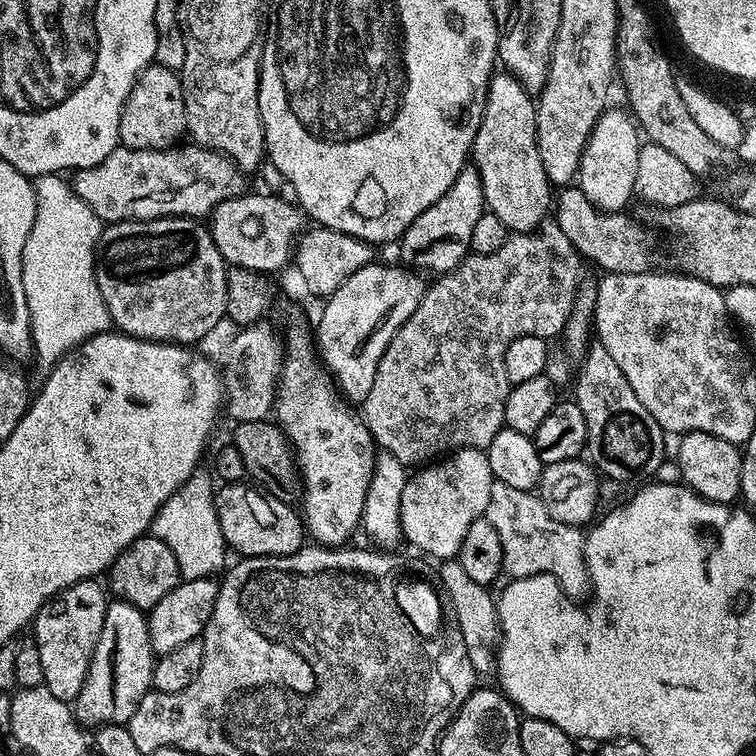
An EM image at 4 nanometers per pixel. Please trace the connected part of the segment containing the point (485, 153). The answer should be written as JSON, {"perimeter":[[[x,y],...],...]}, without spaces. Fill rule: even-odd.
{"perimeter":[[[507,70],[497,71],[488,83],[488,101],[470,156],[482,178],[487,211],[492,212],[509,233],[534,232],[549,219],[554,185],[548,181],[546,166],[542,166],[542,154],[538,154],[536,100]]]}

